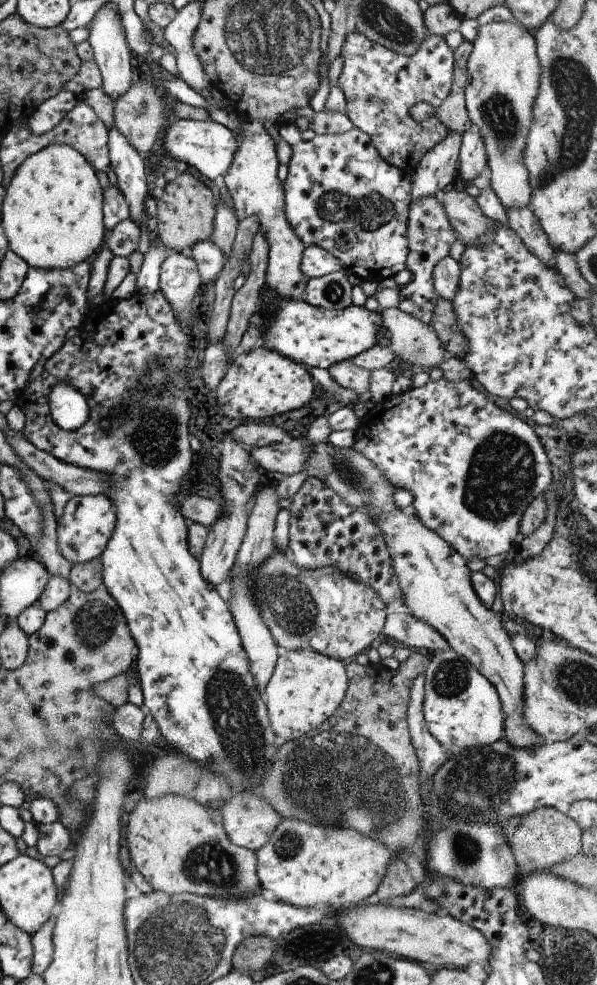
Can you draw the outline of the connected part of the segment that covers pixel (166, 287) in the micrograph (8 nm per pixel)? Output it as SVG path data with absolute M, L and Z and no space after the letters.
M173 252L163 260L158 277L158 291L169 302L178 321L191 321L194 314L191 301L202 288L195 262L183 253Z

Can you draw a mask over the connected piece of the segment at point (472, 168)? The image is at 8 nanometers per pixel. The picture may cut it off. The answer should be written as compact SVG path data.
M470 129L461 134L456 166L457 174L465 182L469 182L483 168L486 168L486 164L485 144L483 144L479 130Z

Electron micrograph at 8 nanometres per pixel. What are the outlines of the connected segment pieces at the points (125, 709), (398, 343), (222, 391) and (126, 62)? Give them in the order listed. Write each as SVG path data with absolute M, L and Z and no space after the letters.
M129 702L117 707L113 713L111 727L122 740L137 744L144 720L143 708Z
M387 308L383 309L381 320L382 326L386 329L383 341L389 345L395 361L401 359L412 364L415 370L427 372L431 368L439 367L445 359L445 350L435 332L431 332L428 325L419 322L415 316L409 316L397 308Z
M257 344L247 354L238 351L231 358L221 382L213 391L213 401L219 406L221 414L232 424L263 422L265 419L270 420L279 414L305 406L317 389L307 368Z
M111 2L103 4L88 25L88 42L93 50L93 62L101 76L101 88L111 100L115 101L117 96L121 96L129 84L135 78L135 63L132 57L132 50L125 40L125 34L121 25L118 9Z

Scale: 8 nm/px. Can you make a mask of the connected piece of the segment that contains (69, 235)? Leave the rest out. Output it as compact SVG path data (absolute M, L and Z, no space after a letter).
M53 144L21 162L4 189L1 225L8 250L28 267L71 268L97 252L106 234L103 196L93 168L72 147Z

